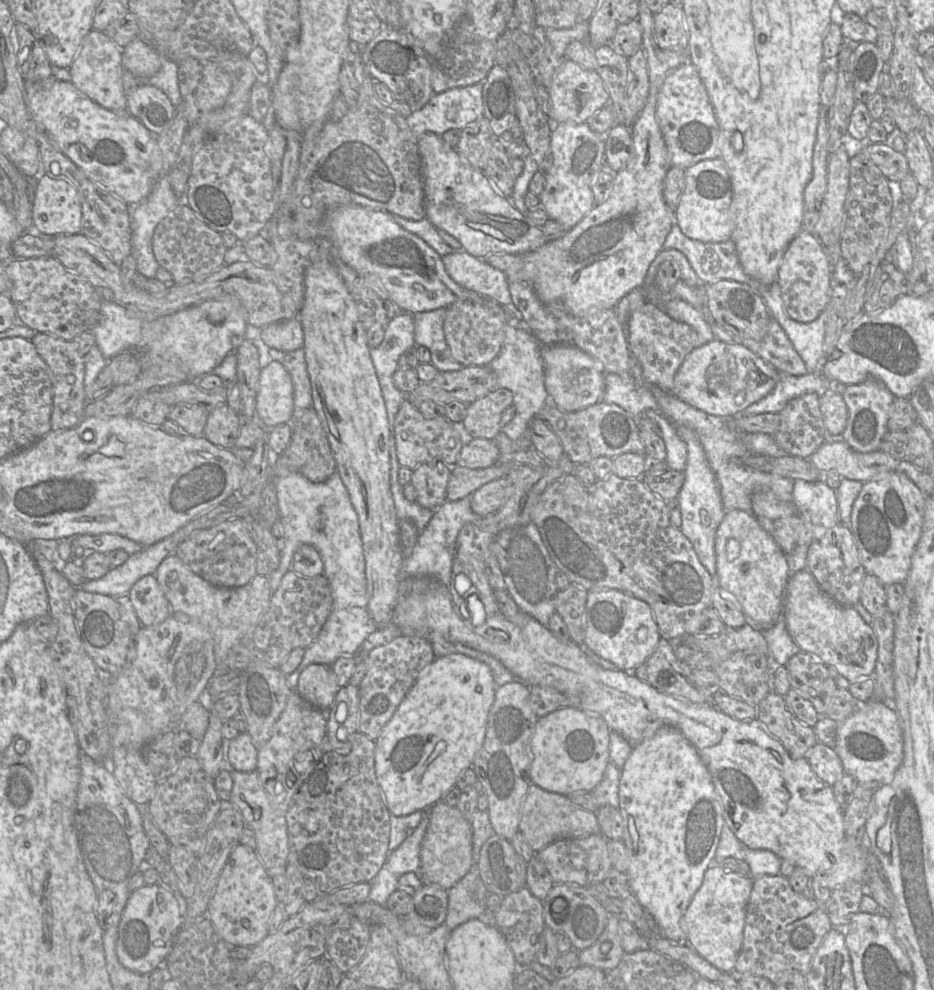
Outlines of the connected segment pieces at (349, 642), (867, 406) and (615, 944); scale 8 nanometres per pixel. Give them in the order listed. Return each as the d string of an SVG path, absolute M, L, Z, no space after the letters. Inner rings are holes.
M334 472L325 482L313 483L298 473L290 473L284 477L275 478L275 491L278 501L279 519L285 533L285 546L280 551L280 563L277 569L267 576L272 594L278 589L282 577L290 570L296 550L303 544L312 545L319 552L324 566L323 575L328 579L333 597L332 611L314 642L305 649L299 666L286 676L286 684L291 690L297 691L301 672L310 664L331 666L338 658L354 656L359 651L367 636L377 630L368 611L368 591L366 580L366 564L363 543L357 513L351 503L348 491L339 473Z
M868 377L862 383L847 385L842 397L848 408L848 418L841 439L860 453L878 451L883 437L889 431L887 423L895 396L881 380Z
M609 915L606 926L597 941L578 952L580 966L590 966L609 972L618 966L625 955L619 934L619 920L622 915Z

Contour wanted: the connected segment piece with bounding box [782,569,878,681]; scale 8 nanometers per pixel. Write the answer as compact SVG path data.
M807 569L790 574L782 614L787 631L801 652L815 655L849 681L872 677L878 658L878 640L872 627L853 606L842 605L827 595Z

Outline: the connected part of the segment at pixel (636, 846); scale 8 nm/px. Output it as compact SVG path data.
M663 726L633 746L620 774L618 809L624 820L623 843L630 858L627 874L632 894L653 918L659 934L677 945L688 945L683 915L701 886L705 871L714 863L725 821L707 767L678 729Z

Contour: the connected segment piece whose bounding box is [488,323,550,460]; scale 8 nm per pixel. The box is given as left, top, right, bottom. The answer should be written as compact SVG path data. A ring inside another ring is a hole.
M508 323L505 326L505 338L499 354L489 363L489 367L497 375L497 387L506 388L513 394L513 405L515 407L514 418L501 428L495 437L501 460L518 451L516 441L527 430L530 421L539 415L540 410L548 402L549 395L544 383L544 365L540 353L541 344L527 327L521 323Z

